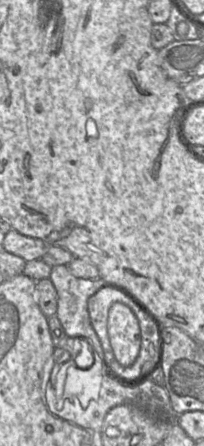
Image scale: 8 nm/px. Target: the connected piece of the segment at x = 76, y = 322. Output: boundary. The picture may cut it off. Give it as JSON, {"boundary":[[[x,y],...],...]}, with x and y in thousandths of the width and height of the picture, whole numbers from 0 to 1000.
{"boundary":[[[328,594],[255,599],[240,626],[279,659],[284,686],[275,706],[333,756],[417,758],[451,778],[456,796],[495,789],[495,767],[451,733],[431,700],[431,670],[520,635],[480,626],[368,621]]]}

